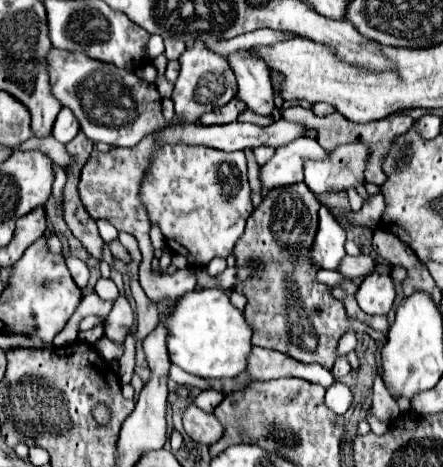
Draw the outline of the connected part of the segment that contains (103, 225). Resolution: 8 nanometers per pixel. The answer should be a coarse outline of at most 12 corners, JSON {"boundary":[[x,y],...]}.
{"boundary":[[96,220],[104,242],[118,238],[118,230],[108,220]]}

